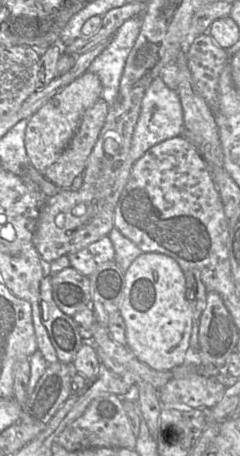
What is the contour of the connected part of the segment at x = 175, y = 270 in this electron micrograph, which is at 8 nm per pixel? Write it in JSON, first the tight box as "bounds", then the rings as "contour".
{"bounds":[119,252,201,371],"contour":[[[142,252],[124,273],[119,312],[126,326],[129,349],[155,371],[173,371],[181,365],[201,365],[190,345],[192,309],[186,299],[184,271],[171,257]]]}

